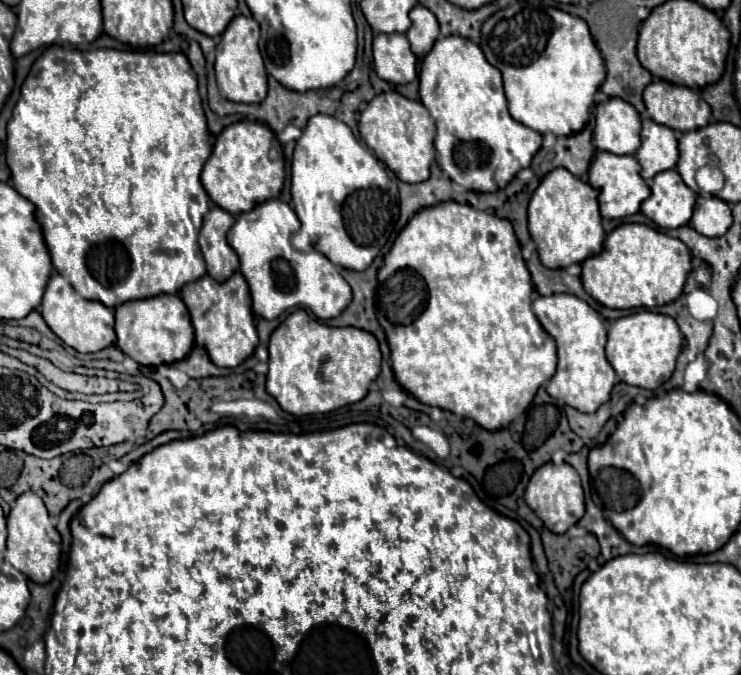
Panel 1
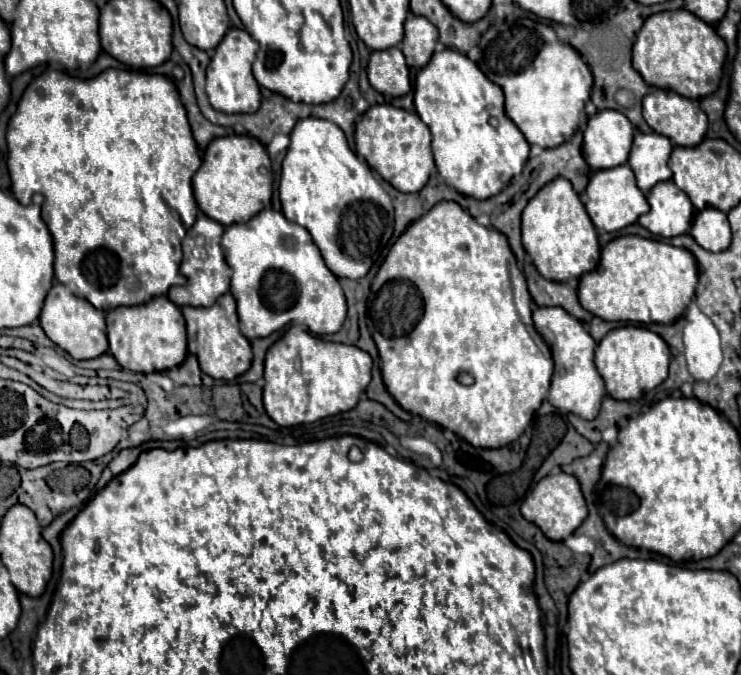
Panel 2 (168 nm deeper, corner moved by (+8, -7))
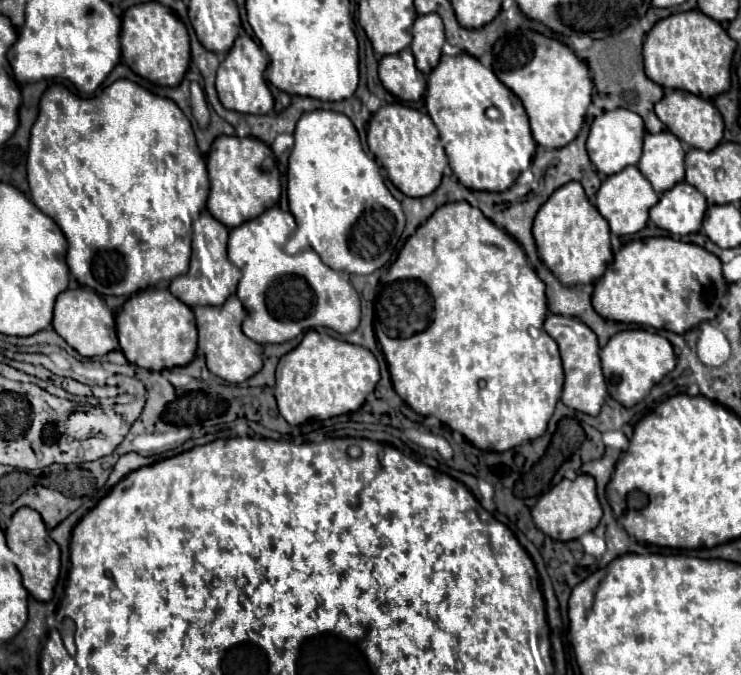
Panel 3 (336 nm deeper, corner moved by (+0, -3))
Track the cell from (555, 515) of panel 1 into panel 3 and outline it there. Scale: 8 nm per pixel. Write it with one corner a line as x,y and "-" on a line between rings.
579,474
575,480
567,480
567,478
561,480
557,486
553,486
549,492
541,496
541,500
535,504
531,514
533,514
533,522
537,524
541,532
561,542
577,540
583,534
591,532
603,516
603,510
597,500
597,492
595,492
593,476

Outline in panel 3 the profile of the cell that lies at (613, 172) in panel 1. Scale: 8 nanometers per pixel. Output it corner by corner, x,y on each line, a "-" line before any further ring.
629,166
629,168
623,168
621,172
617,172
617,176
609,176
603,180
603,184
597,192
597,210
609,222
609,228
613,234
629,236
647,226
649,210
651,210
651,206
657,204
657,200
659,200
659,194
653,192
649,180
645,180
645,176
641,176
637,166

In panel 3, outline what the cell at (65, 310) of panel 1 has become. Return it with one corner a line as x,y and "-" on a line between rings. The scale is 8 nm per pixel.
71,288
65,290
57,302
55,302
55,312
53,312
53,328
57,334
73,346
81,356
103,356
111,350
119,348
117,336
115,336
115,318
113,312
107,308
103,298
87,288

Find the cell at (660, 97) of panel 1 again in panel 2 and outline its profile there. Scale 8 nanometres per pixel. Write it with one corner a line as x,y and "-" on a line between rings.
661,88
651,90
643,98
643,118
657,134
669,138
673,144
679,144
679,146
699,144
705,136
705,130
707,130
707,116
699,108
699,102
689,100
673,90
661,90

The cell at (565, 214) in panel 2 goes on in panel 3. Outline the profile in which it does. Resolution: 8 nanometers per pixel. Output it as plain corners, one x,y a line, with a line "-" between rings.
577,182
561,186
553,196
539,208
533,224
533,236
545,266
565,286
593,284
599,280
607,266
613,262
613,250
609,242
609,224
587,200
585,190

